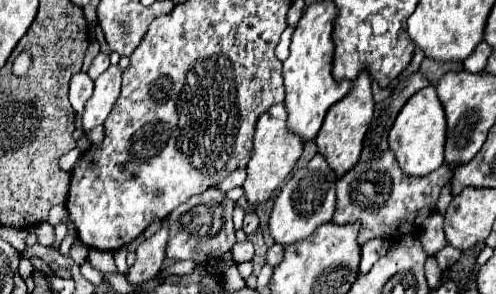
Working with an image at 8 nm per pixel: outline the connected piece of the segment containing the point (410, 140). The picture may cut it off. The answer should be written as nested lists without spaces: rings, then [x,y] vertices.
[[[427,86],[413,94],[407,104],[401,108],[399,116],[393,122],[393,128],[389,132],[389,148],[395,154],[401,170],[409,176],[425,176],[437,170],[443,162],[443,150],[445,150],[445,114],[443,104],[439,102],[435,86]]]

